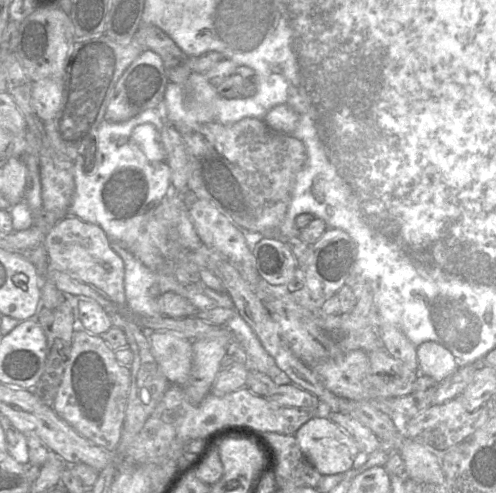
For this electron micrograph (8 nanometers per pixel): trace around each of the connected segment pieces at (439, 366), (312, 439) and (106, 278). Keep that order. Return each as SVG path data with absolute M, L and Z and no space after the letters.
M425 341L417 346L418 371L438 383L451 376L458 364L453 354L443 345Z
M313 417L294 436L305 457L322 475L336 475L352 469L353 461L360 452L354 439L329 417Z
M67 215L49 228L44 238L44 248L51 266L96 286L119 306L123 308L127 306L124 291L124 262L112 249L110 238L100 226Z

